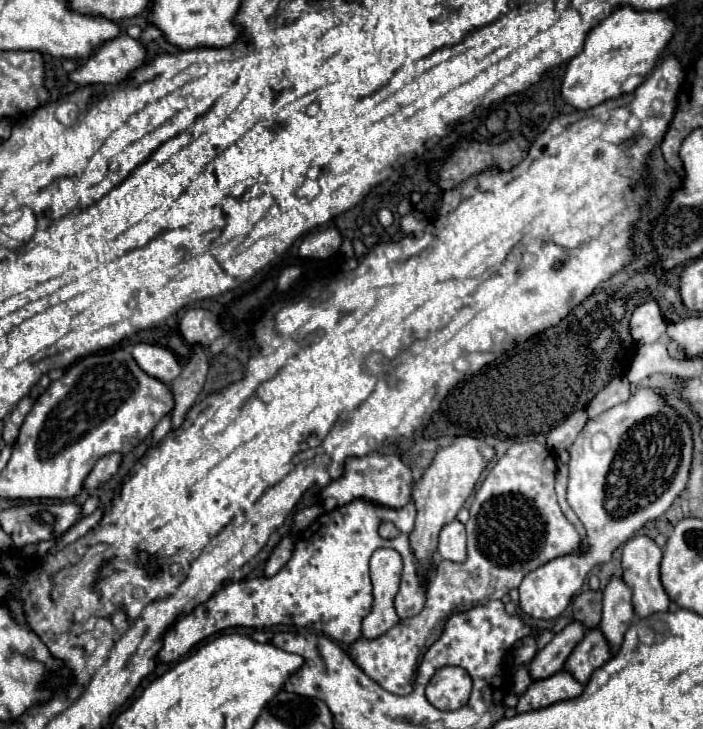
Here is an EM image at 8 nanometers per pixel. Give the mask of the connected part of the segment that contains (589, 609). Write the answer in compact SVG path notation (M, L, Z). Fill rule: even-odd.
M599 590L577 594L573 598L573 618L589 630L597 628L601 620L601 600L603 600L603 594Z

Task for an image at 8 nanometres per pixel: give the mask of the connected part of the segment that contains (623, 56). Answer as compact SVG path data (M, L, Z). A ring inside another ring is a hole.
M629 6L615 10L589 32L583 52L567 64L561 82L563 100L577 110L589 110L605 100L633 92L657 64L673 32L675 24L665 12L637 12Z

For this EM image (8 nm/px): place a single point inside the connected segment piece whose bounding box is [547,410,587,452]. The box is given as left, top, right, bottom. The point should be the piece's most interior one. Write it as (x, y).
(560, 438)

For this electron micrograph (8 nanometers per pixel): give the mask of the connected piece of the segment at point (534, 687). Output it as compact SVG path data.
M561 670L555 676L547 680L533 682L529 690L519 698L517 712L529 712L529 710L539 710L539 706L551 706L561 700L571 700L577 698L583 692L583 684L579 684L569 672Z

